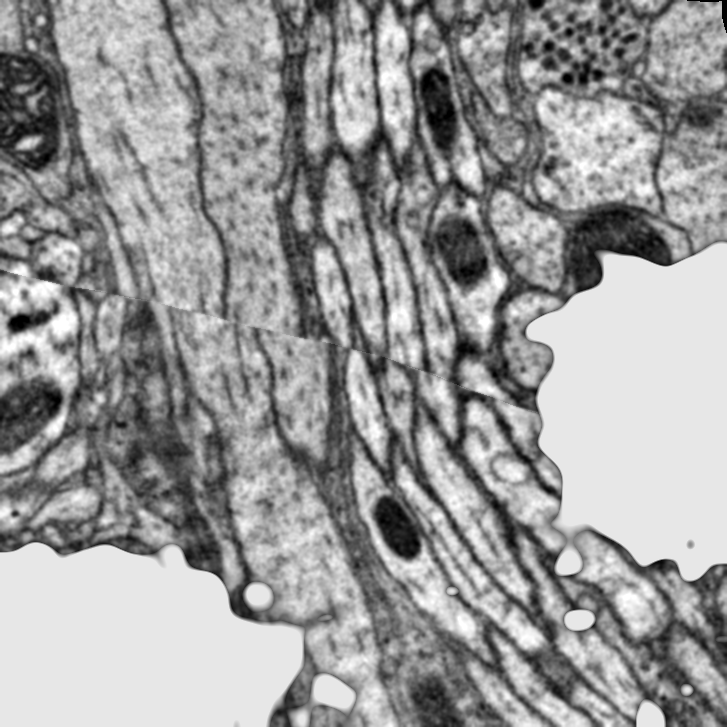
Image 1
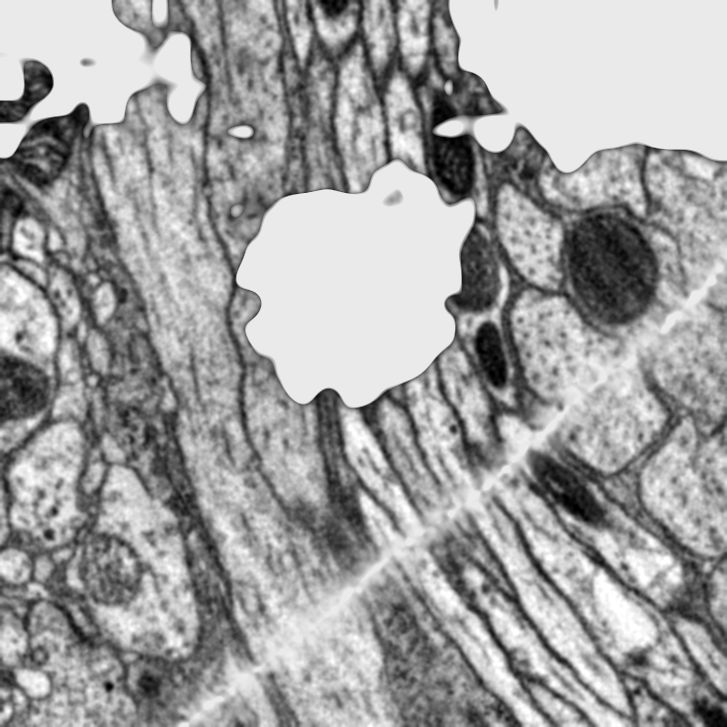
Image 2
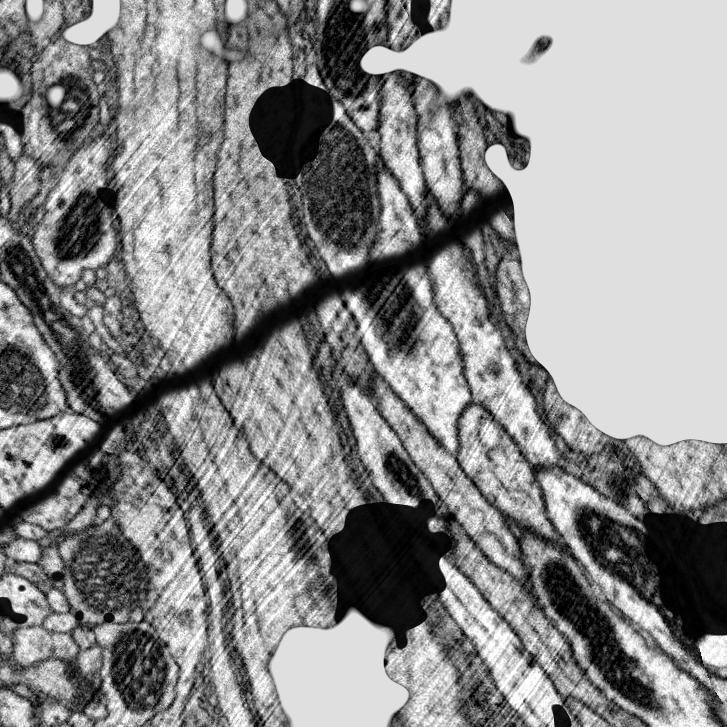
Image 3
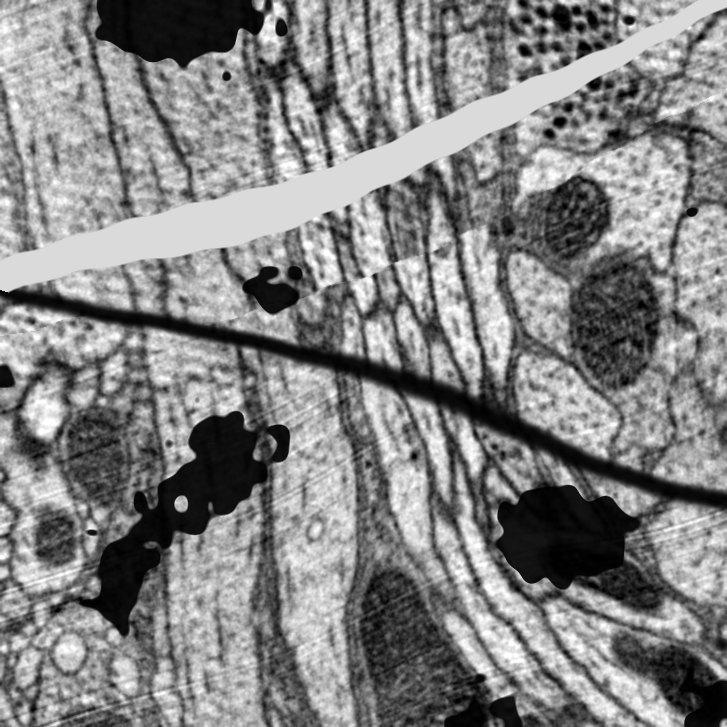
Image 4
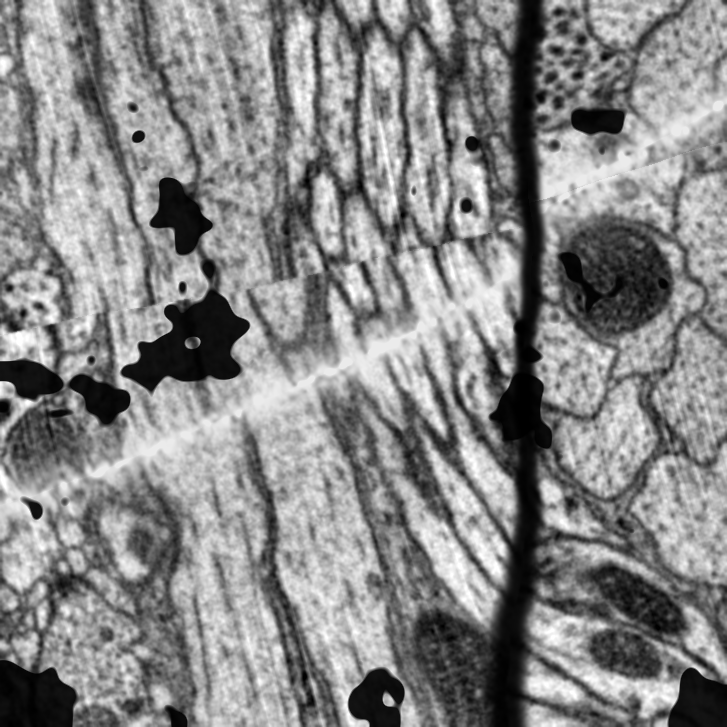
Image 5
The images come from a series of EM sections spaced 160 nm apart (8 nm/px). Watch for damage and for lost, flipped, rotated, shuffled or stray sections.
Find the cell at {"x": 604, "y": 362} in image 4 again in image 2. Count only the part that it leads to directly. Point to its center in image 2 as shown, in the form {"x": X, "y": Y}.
{"x": 621, "y": 274}

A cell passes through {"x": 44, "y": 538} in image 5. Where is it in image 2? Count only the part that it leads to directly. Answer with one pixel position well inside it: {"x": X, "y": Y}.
{"x": 10, "y": 639}

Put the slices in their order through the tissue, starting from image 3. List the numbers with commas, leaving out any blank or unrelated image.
3, 2, 1, 5, 4

